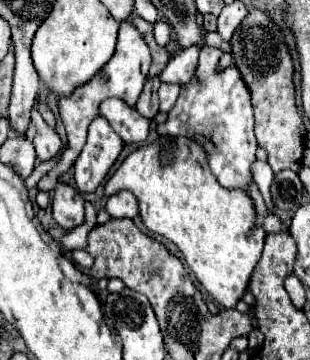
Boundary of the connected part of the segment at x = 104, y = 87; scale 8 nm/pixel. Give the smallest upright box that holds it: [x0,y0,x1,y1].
[36,22,150,192]

